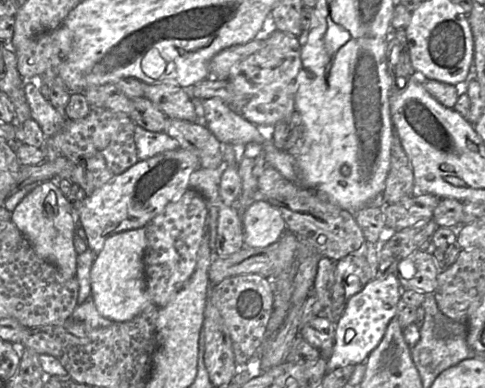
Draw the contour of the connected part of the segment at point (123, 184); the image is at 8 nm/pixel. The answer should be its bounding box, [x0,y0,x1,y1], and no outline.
[79,148,200,254]

